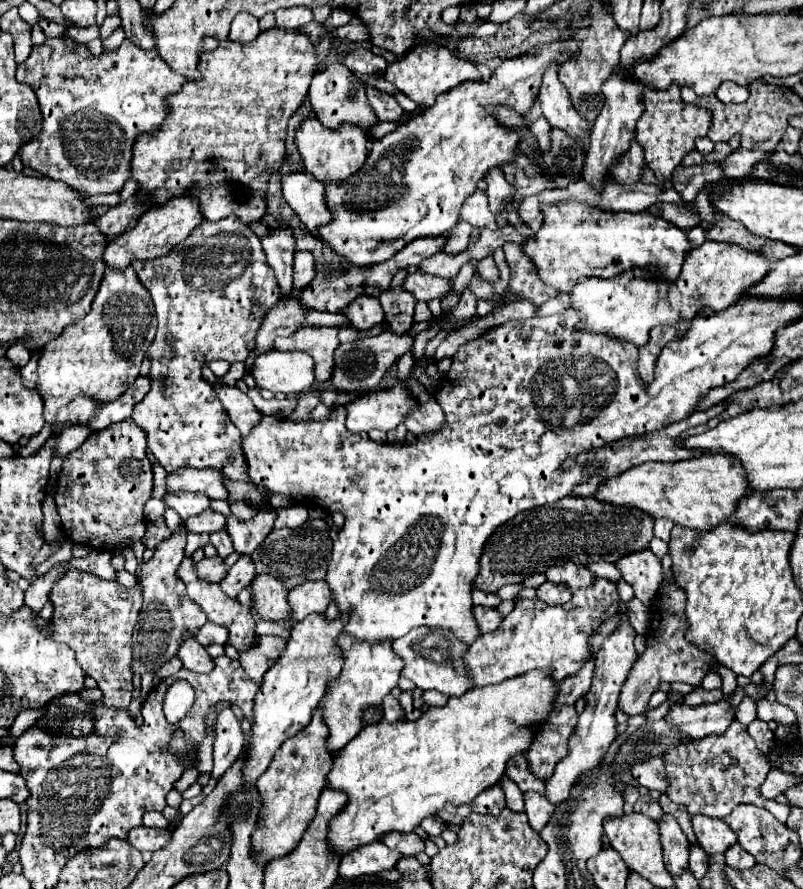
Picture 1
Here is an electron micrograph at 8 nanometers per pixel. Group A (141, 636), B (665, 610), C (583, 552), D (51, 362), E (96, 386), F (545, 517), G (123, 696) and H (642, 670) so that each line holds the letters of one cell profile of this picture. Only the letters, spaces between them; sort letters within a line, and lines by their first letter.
A
B H
C F
D E
G

